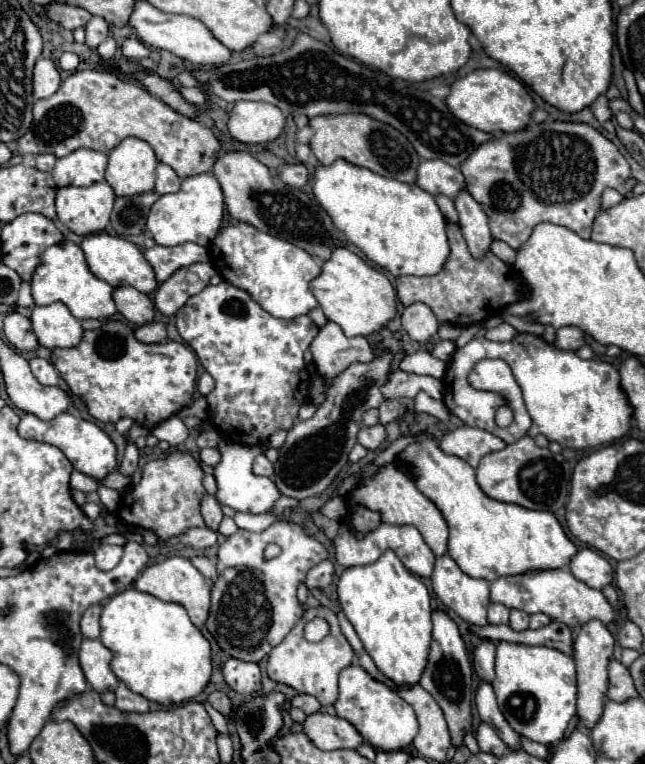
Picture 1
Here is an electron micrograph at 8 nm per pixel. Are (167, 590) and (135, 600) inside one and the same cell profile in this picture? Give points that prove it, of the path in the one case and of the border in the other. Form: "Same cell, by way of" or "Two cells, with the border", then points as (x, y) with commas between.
Two cells, with the border (132, 587), (144, 593), (150, 593), (150, 595), (154, 595), (154, 597), (158, 597), (162, 601), (182, 605), (182, 607), (186, 608), (192, 622)

